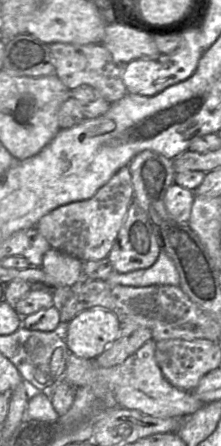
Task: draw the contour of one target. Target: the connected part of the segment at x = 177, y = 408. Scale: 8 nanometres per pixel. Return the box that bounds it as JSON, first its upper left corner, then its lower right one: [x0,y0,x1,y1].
[63,339,205,417]

